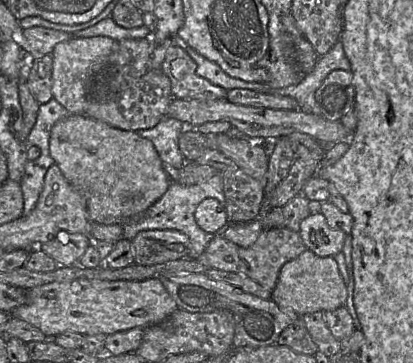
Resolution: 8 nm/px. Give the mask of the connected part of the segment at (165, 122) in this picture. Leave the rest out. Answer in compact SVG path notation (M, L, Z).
M165 116L153 128L136 132L139 136L149 139L153 143L164 168L168 172L168 170L176 170L188 162L178 146L179 136L187 129L185 123Z

